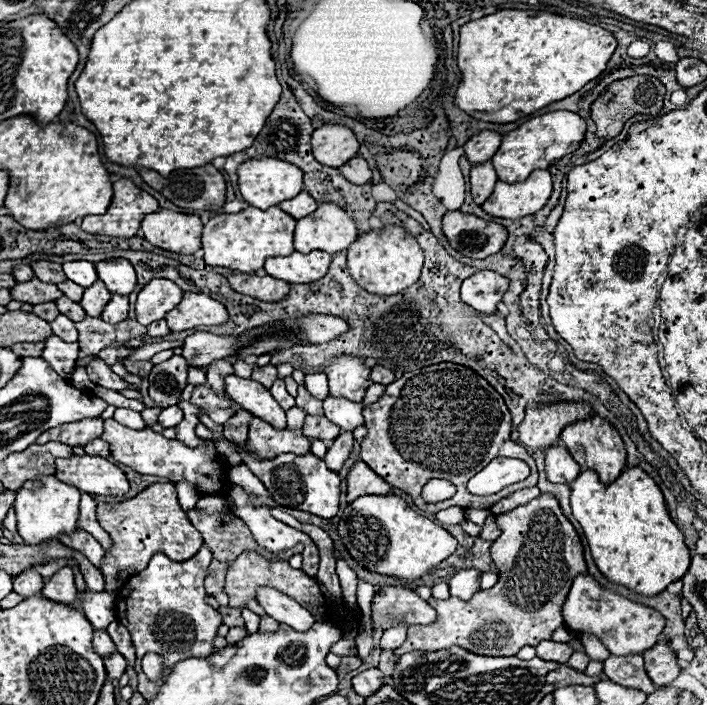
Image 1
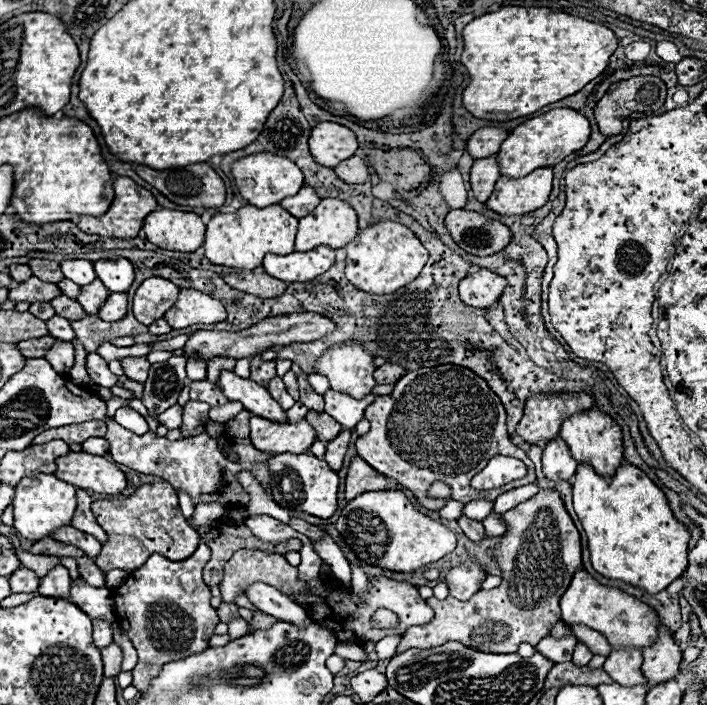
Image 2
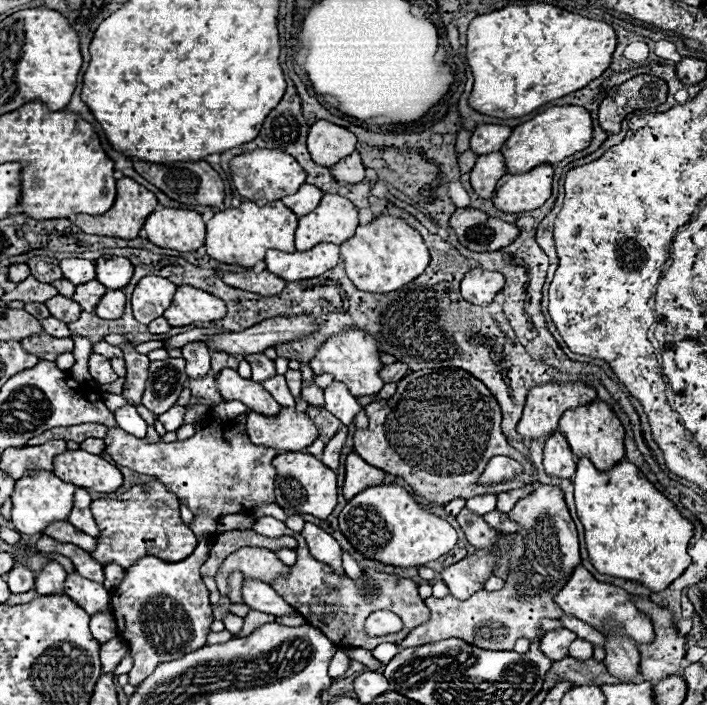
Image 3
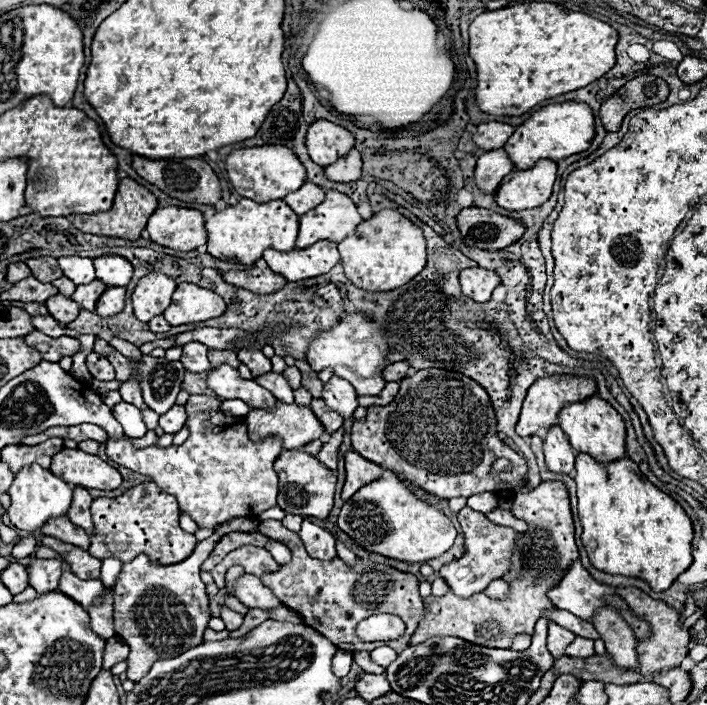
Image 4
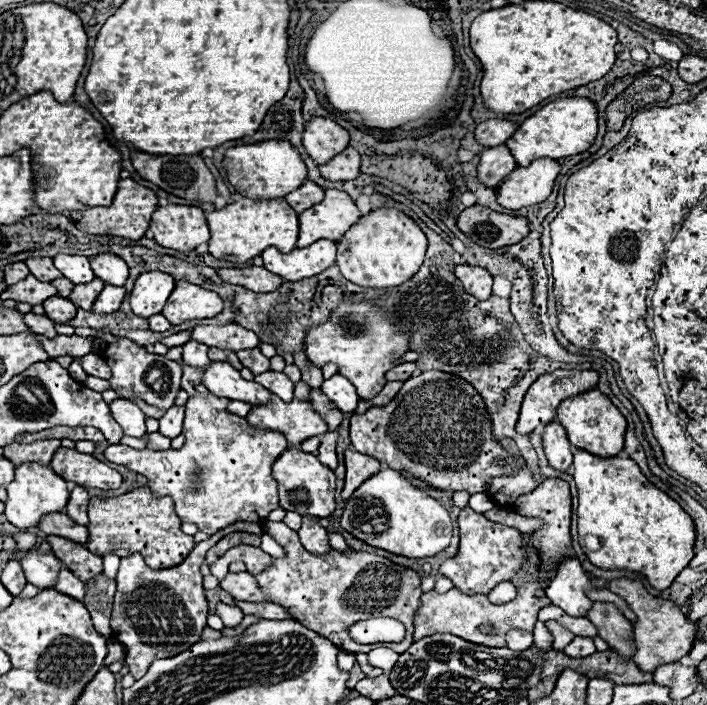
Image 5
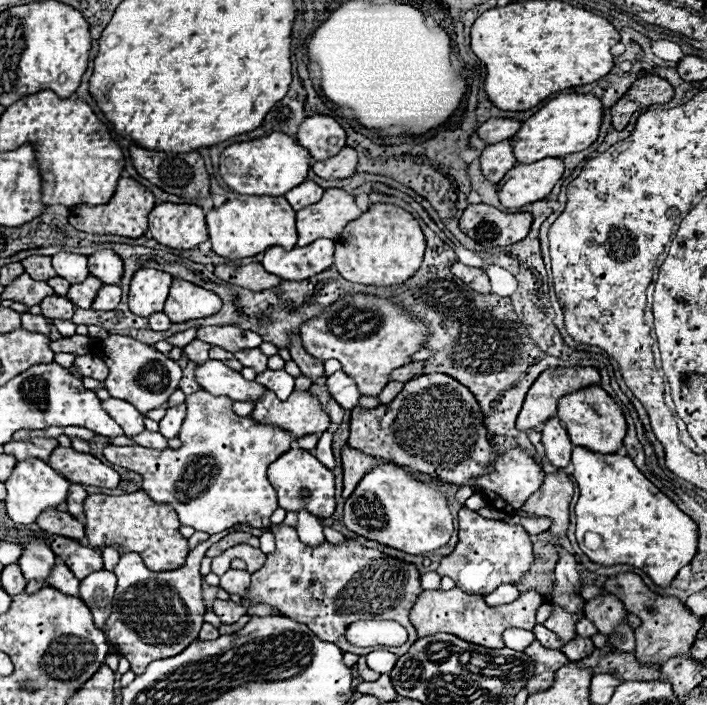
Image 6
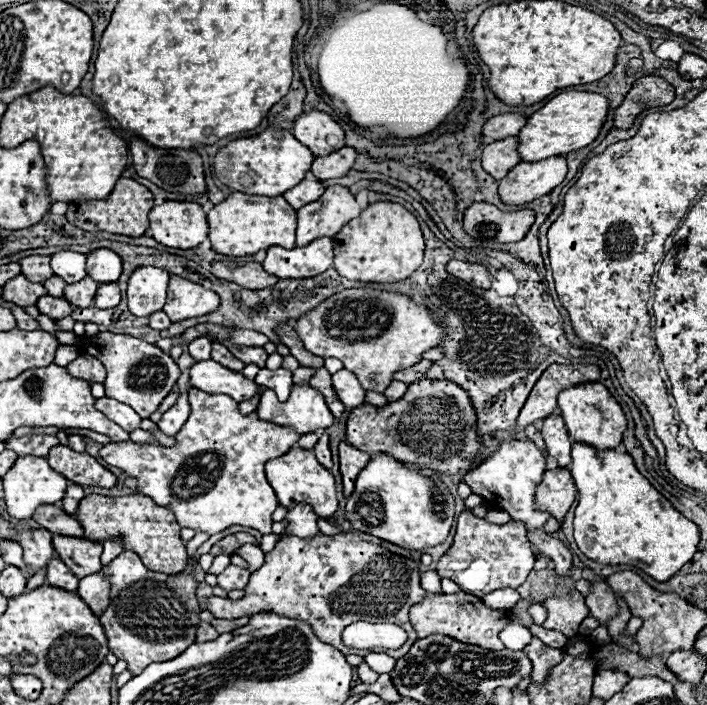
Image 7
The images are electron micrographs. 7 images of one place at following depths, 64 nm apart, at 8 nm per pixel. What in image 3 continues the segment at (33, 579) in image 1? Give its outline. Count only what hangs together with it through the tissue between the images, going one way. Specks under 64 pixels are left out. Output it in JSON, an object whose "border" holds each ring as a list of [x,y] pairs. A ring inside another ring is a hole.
{"border":[[[14,566],[8,574],[6,574],[6,582],[12,590],[12,594],[22,594],[34,588],[34,572],[28,570],[26,566]]]}

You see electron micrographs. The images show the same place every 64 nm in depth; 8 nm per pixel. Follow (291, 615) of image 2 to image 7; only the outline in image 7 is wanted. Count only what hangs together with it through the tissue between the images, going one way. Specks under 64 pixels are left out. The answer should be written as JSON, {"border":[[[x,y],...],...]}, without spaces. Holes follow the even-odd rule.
{"border":[[[230,564],[222,574],[218,574],[218,586],[224,588],[226,592],[238,590],[238,588],[246,588],[248,576],[250,576],[250,572],[246,568]]]}

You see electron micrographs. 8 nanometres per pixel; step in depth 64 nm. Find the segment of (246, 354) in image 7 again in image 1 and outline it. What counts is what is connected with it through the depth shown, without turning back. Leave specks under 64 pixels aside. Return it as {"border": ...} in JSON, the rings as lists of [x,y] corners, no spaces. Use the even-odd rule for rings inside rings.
{"border":[[[266,364],[266,366],[252,366],[252,380],[260,382],[260,384],[262,384],[262,386],[266,386],[266,388],[270,388],[270,386],[272,386],[272,382],[278,378],[276,374],[278,374],[278,372],[276,372],[276,366],[274,366],[274,364]]]}

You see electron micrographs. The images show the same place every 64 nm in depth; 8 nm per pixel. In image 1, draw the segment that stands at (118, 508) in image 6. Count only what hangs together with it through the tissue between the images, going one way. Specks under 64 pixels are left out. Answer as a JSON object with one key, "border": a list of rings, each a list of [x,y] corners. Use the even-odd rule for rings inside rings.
{"border":[[[150,484],[126,502],[100,502],[96,506],[96,516],[100,526],[112,538],[112,548],[104,554],[100,570],[104,576],[105,590],[113,596],[116,596],[123,586],[121,581],[116,580],[118,570],[140,572],[148,566],[148,560],[156,552],[166,554],[170,560],[182,562],[192,558],[202,546],[202,536],[180,508],[176,488],[172,484]]]}

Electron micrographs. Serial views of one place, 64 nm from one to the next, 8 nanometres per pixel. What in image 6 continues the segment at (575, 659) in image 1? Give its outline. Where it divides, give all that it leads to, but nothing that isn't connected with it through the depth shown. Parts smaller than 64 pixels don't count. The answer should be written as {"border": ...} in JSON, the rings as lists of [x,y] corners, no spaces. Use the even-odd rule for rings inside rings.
{"border":[[[572,638],[568,644],[562,646],[562,652],[568,656],[568,660],[582,660],[586,658],[588,654],[594,652],[594,644],[590,638]]]}

